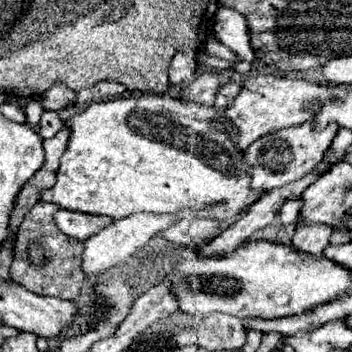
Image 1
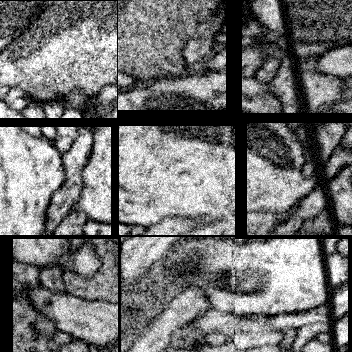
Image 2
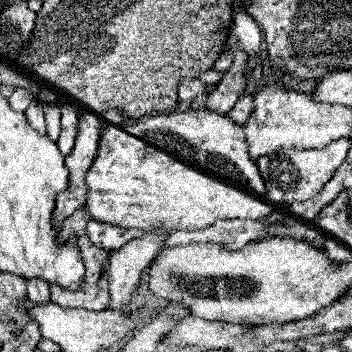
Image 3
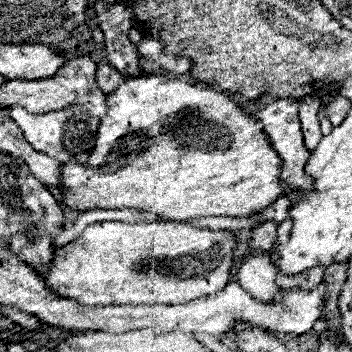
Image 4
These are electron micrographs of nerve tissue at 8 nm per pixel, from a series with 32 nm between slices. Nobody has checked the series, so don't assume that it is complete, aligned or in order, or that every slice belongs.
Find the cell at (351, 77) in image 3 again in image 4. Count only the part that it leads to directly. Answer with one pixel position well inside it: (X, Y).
(11, 62)

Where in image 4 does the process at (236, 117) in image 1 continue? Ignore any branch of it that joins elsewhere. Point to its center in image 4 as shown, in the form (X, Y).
(76, 84)

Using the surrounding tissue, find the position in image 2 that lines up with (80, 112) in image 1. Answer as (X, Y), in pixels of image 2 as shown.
(103, 111)

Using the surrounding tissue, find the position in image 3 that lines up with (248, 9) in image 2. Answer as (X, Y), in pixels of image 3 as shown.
(226, 40)

